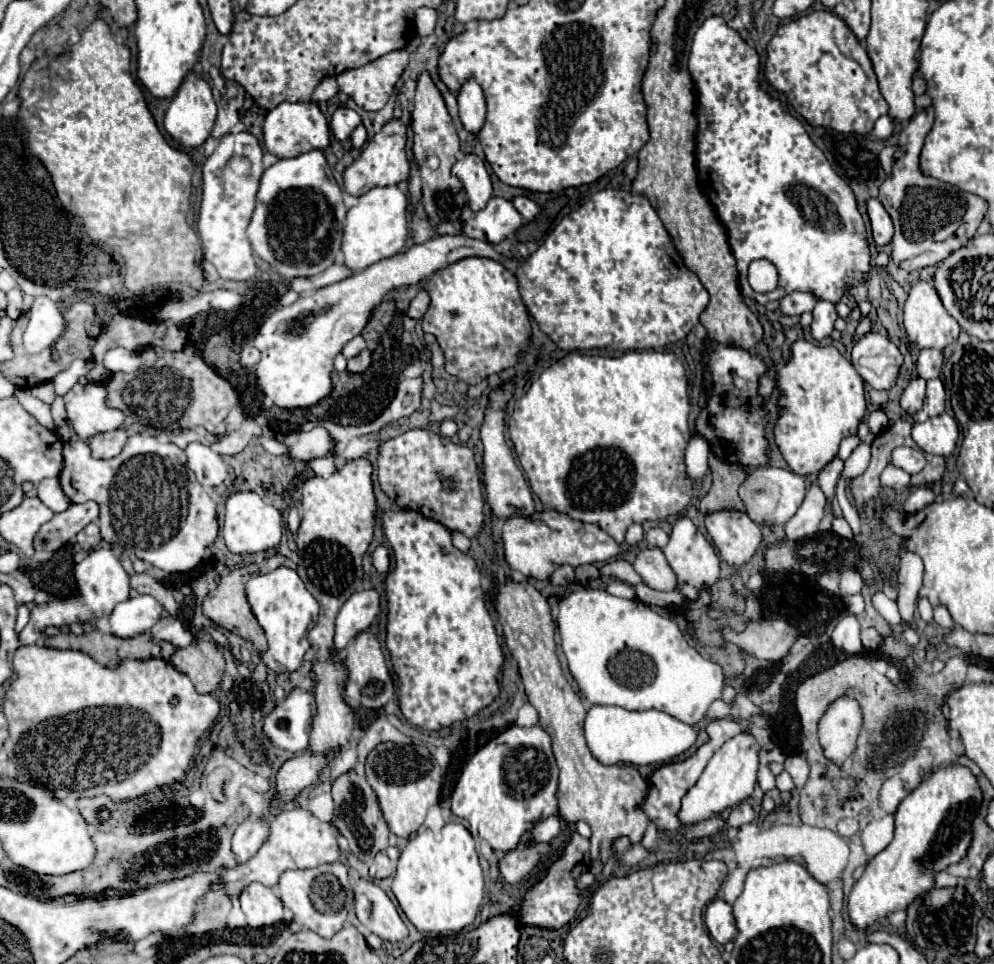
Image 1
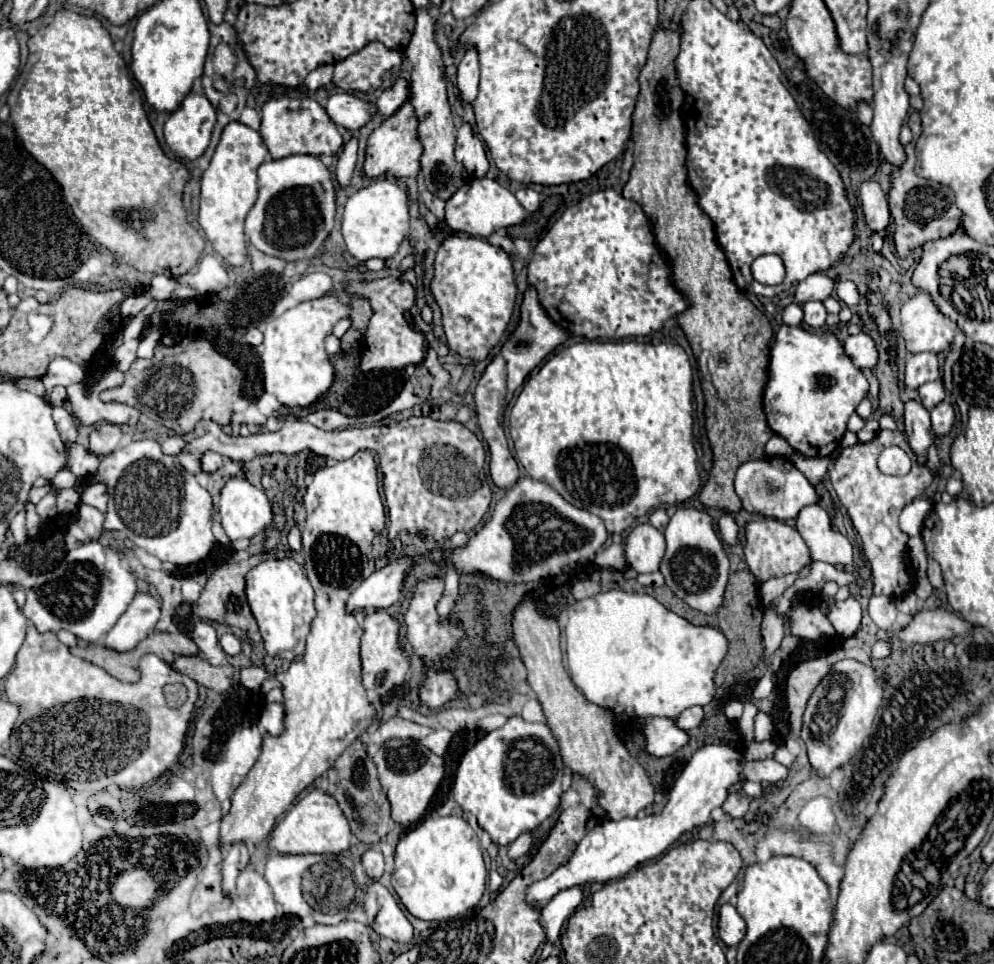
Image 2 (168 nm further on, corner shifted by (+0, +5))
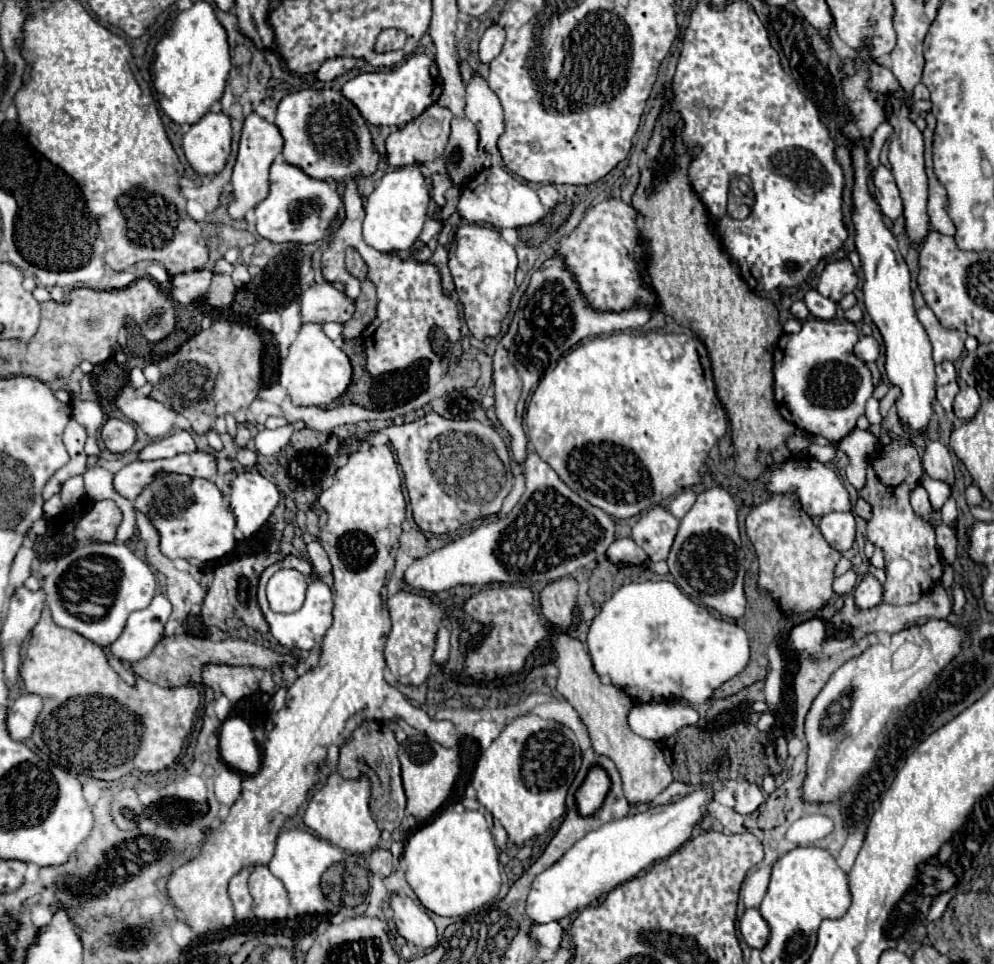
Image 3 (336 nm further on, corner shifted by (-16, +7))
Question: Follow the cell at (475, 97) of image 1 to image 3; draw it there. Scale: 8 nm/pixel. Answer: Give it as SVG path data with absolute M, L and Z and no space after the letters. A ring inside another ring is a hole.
M492 23L484 35L482 35L482 41L480 41L480 61L482 63L490 63L500 51L502 51L502 45L504 45L504 27L500 27L498 23Z

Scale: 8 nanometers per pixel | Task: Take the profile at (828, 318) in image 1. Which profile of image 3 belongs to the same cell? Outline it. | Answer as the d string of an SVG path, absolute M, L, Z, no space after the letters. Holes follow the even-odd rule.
M812 289L804 295L804 303L806 303L808 311L812 313L812 317L816 317L816 319L826 319L828 321L836 315L836 303L822 297L816 289Z

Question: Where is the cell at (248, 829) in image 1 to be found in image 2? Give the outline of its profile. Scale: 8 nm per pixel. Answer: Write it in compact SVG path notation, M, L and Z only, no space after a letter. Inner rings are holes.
M238 841L236 845L230 845L224 861L222 861L222 887L226 893L234 895L236 891L236 877L240 875L242 869L246 869L250 861L250 853L248 853L248 845L244 845L244 841Z

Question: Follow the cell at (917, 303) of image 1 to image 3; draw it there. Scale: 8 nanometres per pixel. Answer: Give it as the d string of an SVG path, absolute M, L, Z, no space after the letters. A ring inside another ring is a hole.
M922 307L918 311L918 321L924 325L932 349L934 349L934 361L942 363L942 361L956 361L962 351L964 351L964 341L966 341L966 333L962 331L952 331L952 329L944 329L936 315L932 313L930 307Z

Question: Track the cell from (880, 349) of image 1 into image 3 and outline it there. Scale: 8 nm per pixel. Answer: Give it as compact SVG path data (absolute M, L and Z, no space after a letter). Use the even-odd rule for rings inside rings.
M860 335L858 343L856 343L856 347L854 347L854 355L856 355L858 359L862 359L864 363L868 363L868 361L876 361L876 359L878 359L878 353L880 353L878 341L876 341L872 335L870 335L870 337Z

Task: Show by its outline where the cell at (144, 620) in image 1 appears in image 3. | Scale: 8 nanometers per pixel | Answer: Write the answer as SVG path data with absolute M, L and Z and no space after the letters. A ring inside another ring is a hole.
M162 593L154 595L146 609L134 611L128 617L122 635L110 645L110 653L118 661L130 665L144 659L162 637L170 613L172 613L170 601Z

